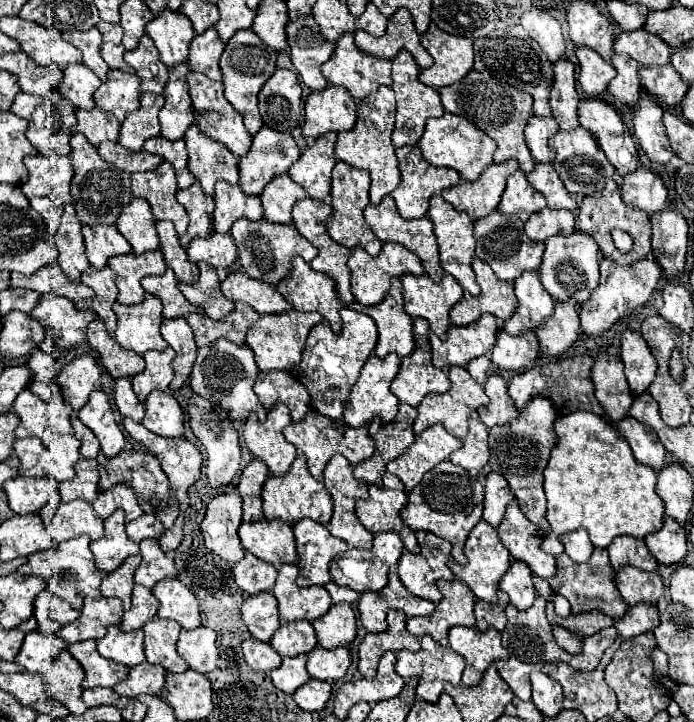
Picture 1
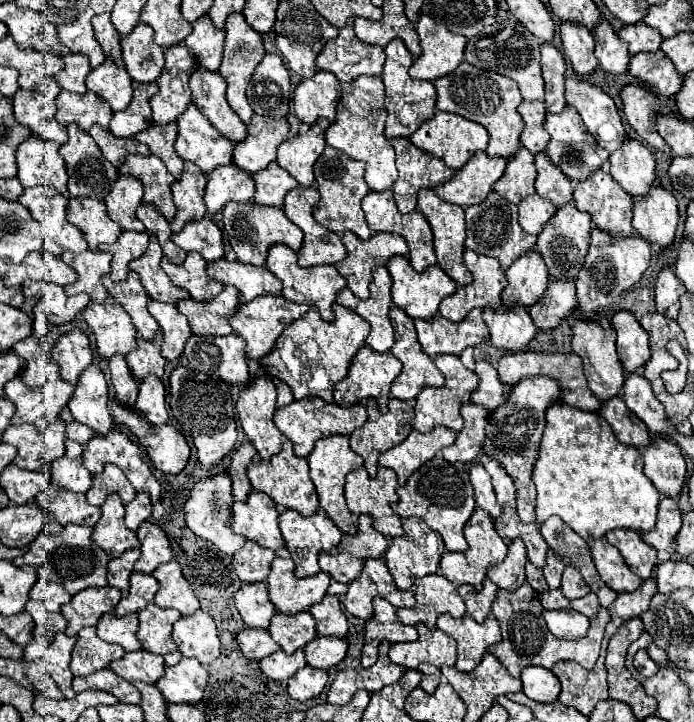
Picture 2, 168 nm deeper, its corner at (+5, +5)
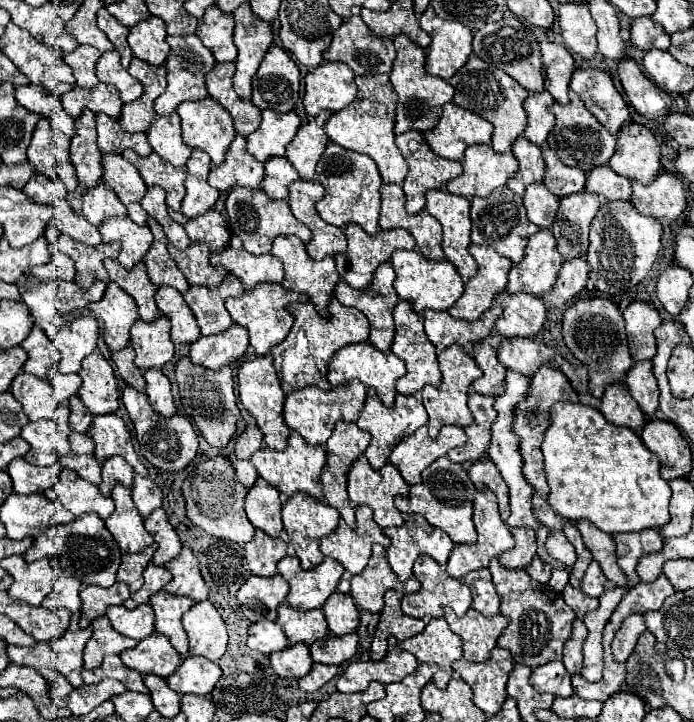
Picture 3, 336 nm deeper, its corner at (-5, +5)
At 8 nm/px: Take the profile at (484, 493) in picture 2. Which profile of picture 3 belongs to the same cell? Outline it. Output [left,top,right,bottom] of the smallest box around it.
[468,458,510,520]

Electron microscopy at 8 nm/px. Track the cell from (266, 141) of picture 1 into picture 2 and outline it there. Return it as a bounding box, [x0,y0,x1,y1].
[234,114,288,176]

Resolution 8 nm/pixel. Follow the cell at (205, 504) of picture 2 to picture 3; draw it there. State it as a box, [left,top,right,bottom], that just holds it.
[182,456,254,546]

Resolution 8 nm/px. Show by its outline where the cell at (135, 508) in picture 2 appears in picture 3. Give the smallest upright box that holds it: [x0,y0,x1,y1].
[132,476,162,518]

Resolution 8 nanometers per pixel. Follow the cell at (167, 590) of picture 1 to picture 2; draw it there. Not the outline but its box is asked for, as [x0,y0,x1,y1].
[152,560,198,616]

